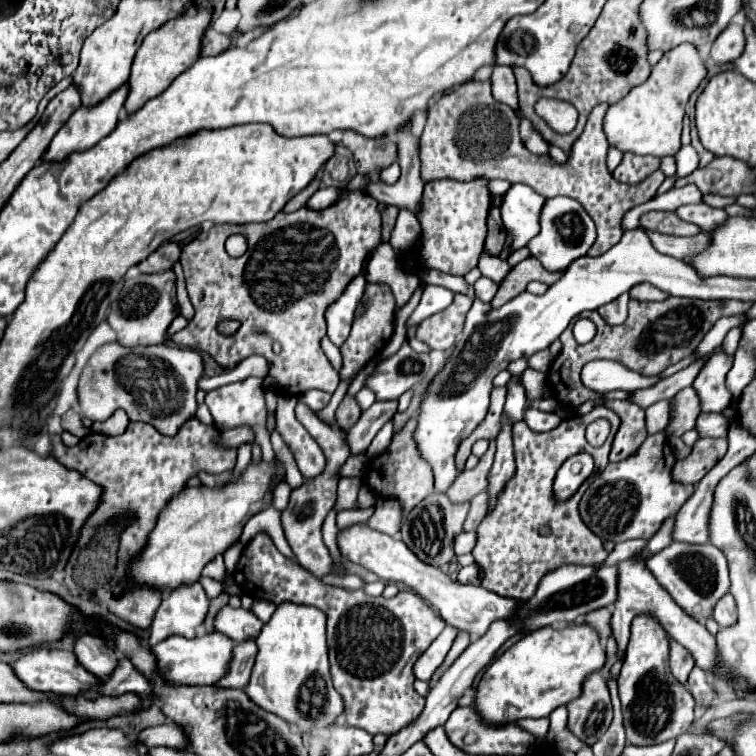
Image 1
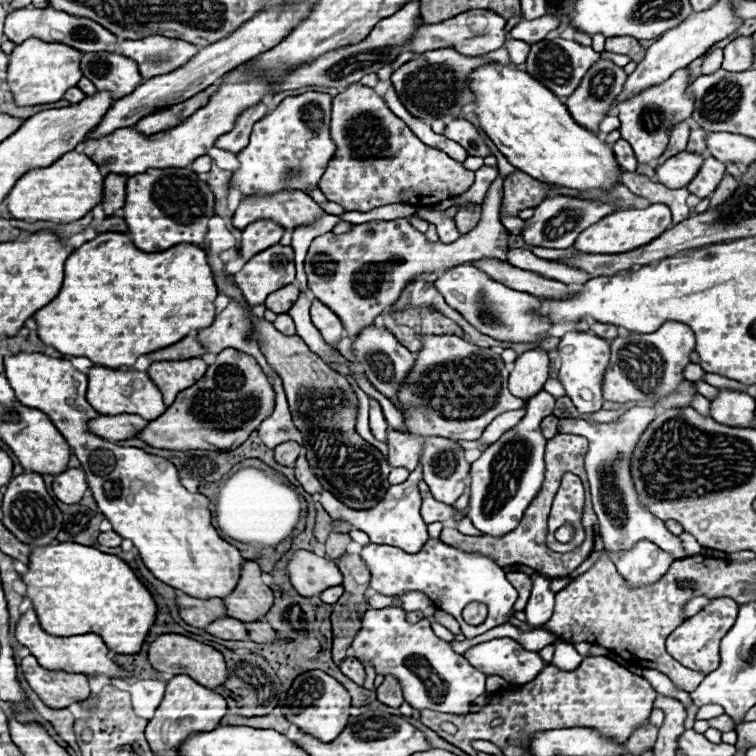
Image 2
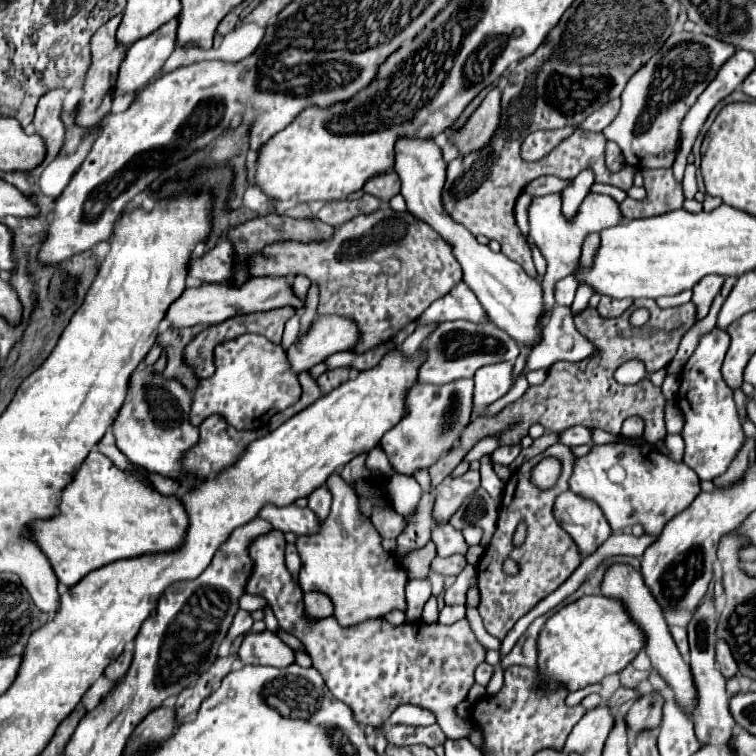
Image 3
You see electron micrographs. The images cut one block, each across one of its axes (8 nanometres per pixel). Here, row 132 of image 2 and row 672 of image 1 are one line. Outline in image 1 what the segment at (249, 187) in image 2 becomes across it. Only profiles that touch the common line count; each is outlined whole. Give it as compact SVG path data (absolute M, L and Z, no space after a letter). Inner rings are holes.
M280 604L270 618L268 624L264 624L260 636L256 638L258 654L254 660L252 676L248 686L244 688L246 696L260 706L266 712L272 712L286 720L288 724L298 726L300 734L308 734L314 730L316 724L330 726L336 722L336 718L342 714L344 704L342 696L334 690L330 668L328 668L328 648L326 648L326 618L322 612L318 612L314 606L296 606L296 604Z

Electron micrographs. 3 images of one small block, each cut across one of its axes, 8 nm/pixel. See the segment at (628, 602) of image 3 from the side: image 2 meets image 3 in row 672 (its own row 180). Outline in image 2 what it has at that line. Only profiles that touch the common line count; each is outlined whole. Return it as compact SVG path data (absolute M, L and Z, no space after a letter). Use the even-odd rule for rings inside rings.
M684 150L656 168L658 182L666 188L686 188L686 184L690 184L690 180L694 180L694 176L698 174L702 162L704 154Z

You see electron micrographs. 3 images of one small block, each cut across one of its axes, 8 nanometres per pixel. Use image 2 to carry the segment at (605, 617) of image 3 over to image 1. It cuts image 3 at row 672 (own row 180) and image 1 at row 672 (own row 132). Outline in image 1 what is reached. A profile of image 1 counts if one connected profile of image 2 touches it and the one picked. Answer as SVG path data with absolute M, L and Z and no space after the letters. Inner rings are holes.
M570 624L564 628L540 628L532 634L526 634L520 638L512 648L508 648L500 658L496 658L490 668L484 672L478 690L476 690L476 708L490 720L492 724L512 724L520 718L544 718L550 716L552 710L558 706L568 704L570 700L576 700L582 696L582 686L586 678L606 664L606 650L600 644L598 632L590 624Z

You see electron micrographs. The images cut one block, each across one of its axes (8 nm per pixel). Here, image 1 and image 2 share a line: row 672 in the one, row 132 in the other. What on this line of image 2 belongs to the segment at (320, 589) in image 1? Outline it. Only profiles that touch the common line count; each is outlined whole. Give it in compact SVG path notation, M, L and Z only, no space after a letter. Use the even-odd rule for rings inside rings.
M352 84L342 94L332 100L332 138L336 142L336 154L330 160L322 180L320 190L330 202L340 204L344 210L368 212L386 204L412 204L412 206L432 206L450 196L466 192L474 184L474 172L466 170L460 162L446 156L442 150L422 144L414 132L390 112L386 102L368 86Z

